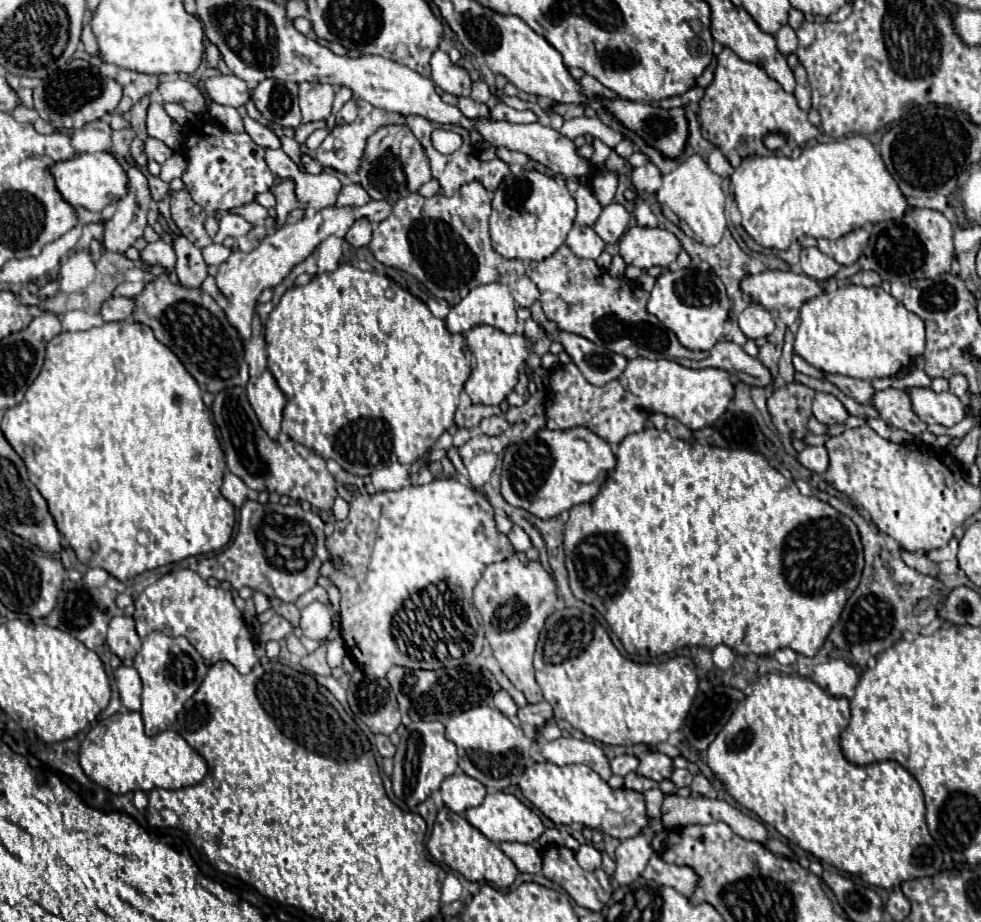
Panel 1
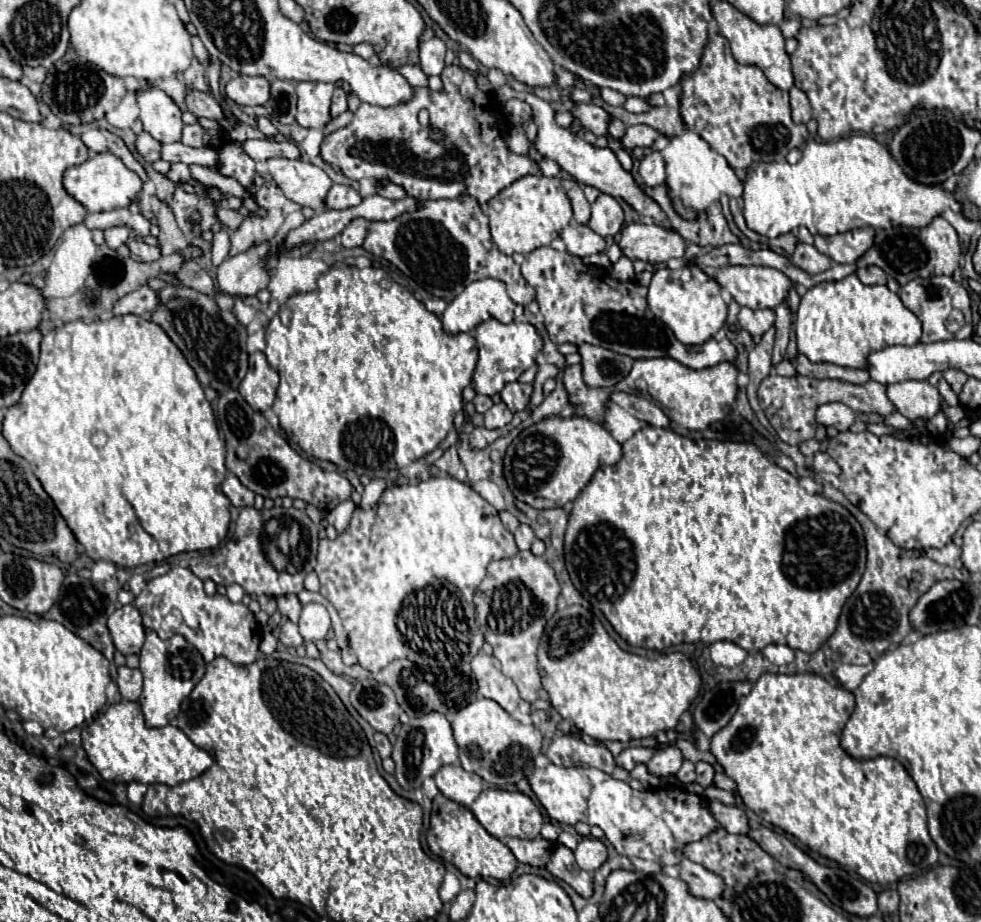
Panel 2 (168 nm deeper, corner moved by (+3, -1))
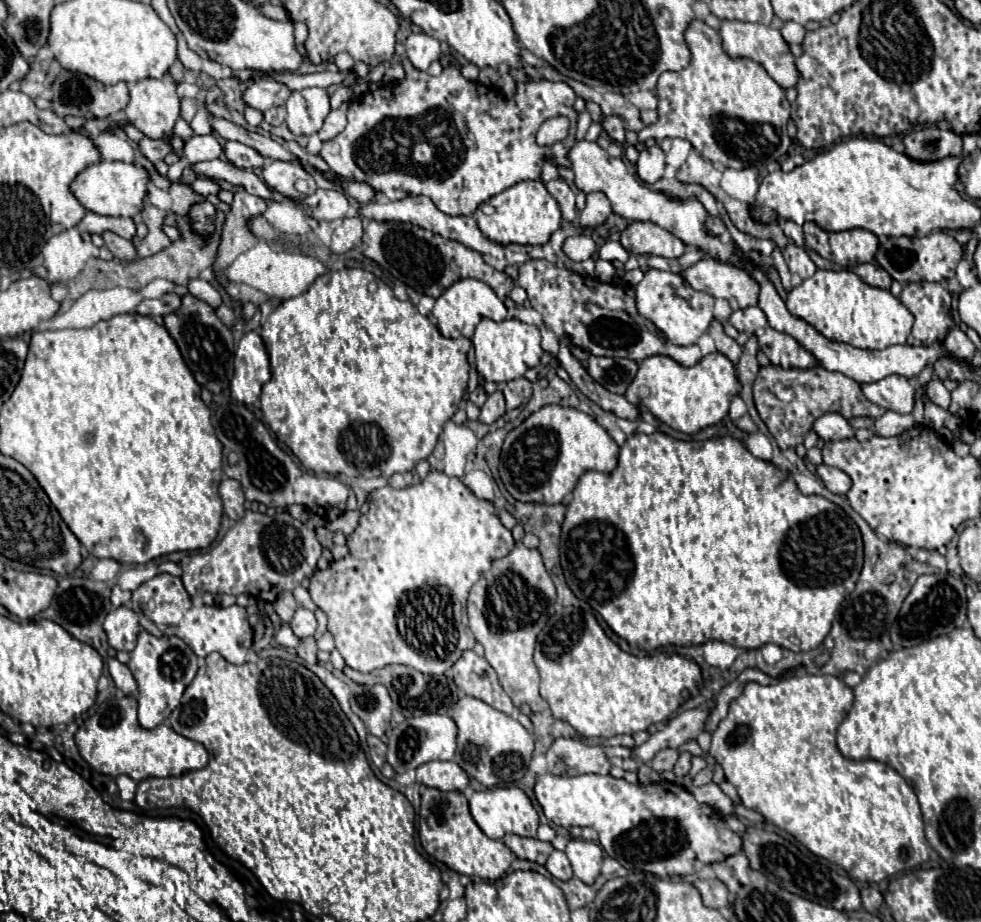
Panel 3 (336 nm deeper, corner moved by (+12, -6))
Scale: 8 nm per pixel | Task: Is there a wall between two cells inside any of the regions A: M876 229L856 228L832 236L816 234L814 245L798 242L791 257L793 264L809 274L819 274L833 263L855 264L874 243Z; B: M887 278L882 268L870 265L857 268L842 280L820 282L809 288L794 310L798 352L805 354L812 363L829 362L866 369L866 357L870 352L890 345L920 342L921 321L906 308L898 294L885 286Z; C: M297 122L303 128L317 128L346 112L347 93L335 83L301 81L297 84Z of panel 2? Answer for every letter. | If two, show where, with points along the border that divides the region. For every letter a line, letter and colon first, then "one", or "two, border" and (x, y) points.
A: two, border (813, 245), (824, 253), (833, 262)
B: two, border (853, 273), (864, 283), (884, 285)
C: two, border (336, 87), (333, 90), (329, 106), (331, 117)

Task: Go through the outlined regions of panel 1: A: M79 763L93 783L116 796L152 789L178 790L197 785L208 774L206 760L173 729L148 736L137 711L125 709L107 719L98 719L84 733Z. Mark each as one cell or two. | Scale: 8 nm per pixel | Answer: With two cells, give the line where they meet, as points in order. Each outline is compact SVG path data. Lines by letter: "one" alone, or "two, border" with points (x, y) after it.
A: one

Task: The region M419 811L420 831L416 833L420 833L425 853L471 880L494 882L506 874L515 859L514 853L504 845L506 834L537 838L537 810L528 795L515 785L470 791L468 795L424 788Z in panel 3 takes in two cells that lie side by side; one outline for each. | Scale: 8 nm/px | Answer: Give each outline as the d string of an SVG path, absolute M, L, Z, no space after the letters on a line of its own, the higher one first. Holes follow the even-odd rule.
M518 786L487 788L484 791L470 791L467 798L469 811L476 825L489 839L503 840L506 834L537 838L539 818L531 799Z
M422 789L420 807L420 843L428 856L446 864L449 870L465 875L471 880L494 882L504 876L515 859L514 853L503 840L489 839L472 818L468 795L457 792Z

